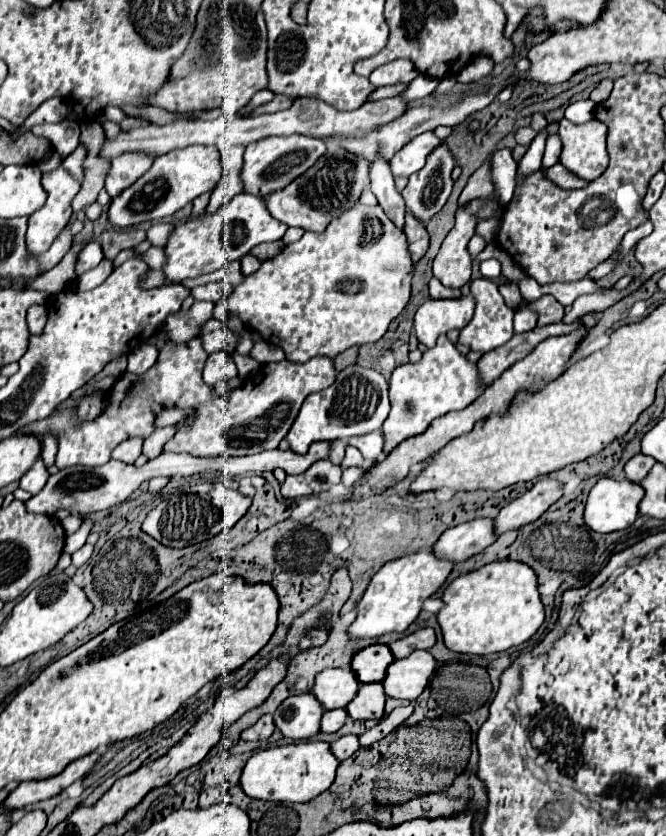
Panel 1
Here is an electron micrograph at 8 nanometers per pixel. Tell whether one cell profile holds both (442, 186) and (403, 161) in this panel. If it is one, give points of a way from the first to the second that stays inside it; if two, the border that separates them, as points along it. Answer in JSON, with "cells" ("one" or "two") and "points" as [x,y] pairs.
{"cells":"two","points":[[409,177],[414,172],[421,170],[426,165],[429,155],[445,142]]}

